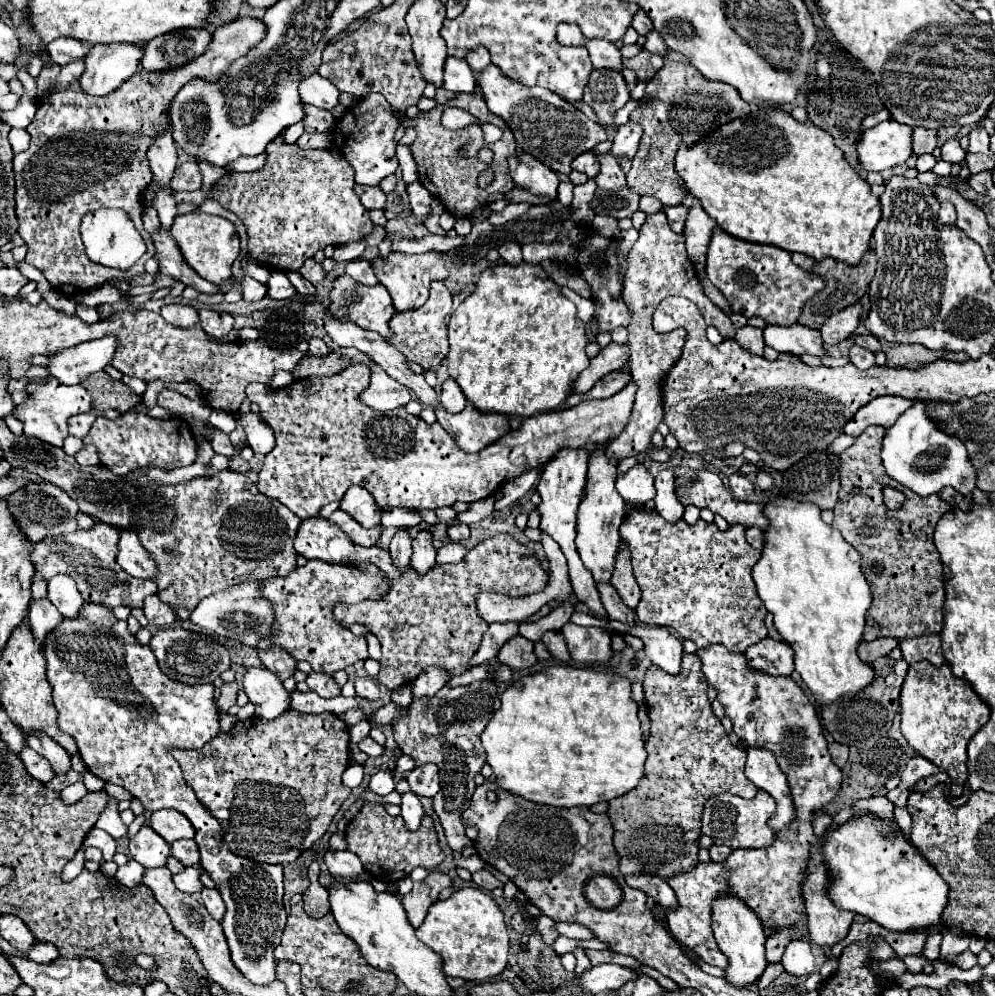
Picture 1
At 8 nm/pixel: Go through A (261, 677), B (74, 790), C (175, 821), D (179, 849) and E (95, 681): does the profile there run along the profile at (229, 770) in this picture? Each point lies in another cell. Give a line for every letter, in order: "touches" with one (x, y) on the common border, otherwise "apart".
A: touches (271, 719)
B: apart
C: apart
D: apart
E: touches (209, 811)

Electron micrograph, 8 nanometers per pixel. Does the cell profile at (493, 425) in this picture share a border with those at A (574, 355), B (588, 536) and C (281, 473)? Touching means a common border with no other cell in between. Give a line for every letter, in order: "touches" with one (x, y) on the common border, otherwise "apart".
A: touches (487, 413)
B: apart
C: touches (463, 449)

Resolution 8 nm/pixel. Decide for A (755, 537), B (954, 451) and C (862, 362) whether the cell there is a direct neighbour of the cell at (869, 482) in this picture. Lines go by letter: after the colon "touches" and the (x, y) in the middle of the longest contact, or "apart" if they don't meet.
A: apart
B: touches (881, 459)
C: apart

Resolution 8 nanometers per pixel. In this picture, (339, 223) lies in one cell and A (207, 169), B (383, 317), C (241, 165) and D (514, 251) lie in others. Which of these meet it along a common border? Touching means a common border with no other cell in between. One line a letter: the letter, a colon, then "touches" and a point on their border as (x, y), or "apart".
A: touches (216, 182)
B: apart
C: touches (251, 171)
D: apart

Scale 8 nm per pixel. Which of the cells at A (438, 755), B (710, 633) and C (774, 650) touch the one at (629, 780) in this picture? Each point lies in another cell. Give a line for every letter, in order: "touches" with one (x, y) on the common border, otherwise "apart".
A: touches (485, 727)
B: apart
C: apart

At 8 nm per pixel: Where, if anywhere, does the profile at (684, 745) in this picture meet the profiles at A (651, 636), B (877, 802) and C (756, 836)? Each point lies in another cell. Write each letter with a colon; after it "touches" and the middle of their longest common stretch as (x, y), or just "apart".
A: touches (667, 671)
B: apart
C: touches (721, 793)

